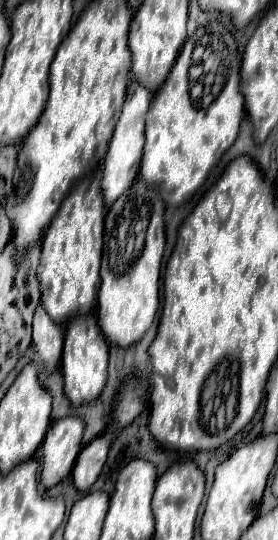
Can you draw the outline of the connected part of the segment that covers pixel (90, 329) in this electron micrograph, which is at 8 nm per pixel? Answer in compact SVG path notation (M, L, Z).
M95 314L73 318L67 326L63 360L61 360L65 396L71 400L73 406L81 406L85 402L93 402L99 398L107 382L107 364L109 364L109 344L97 326Z

